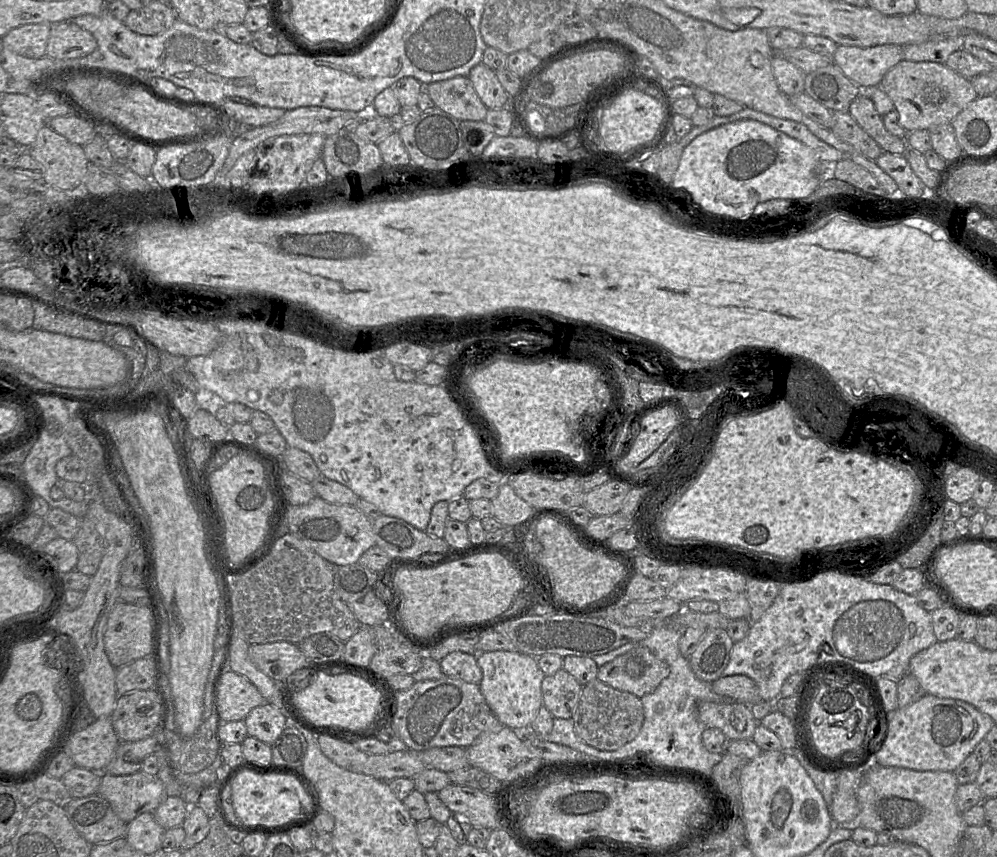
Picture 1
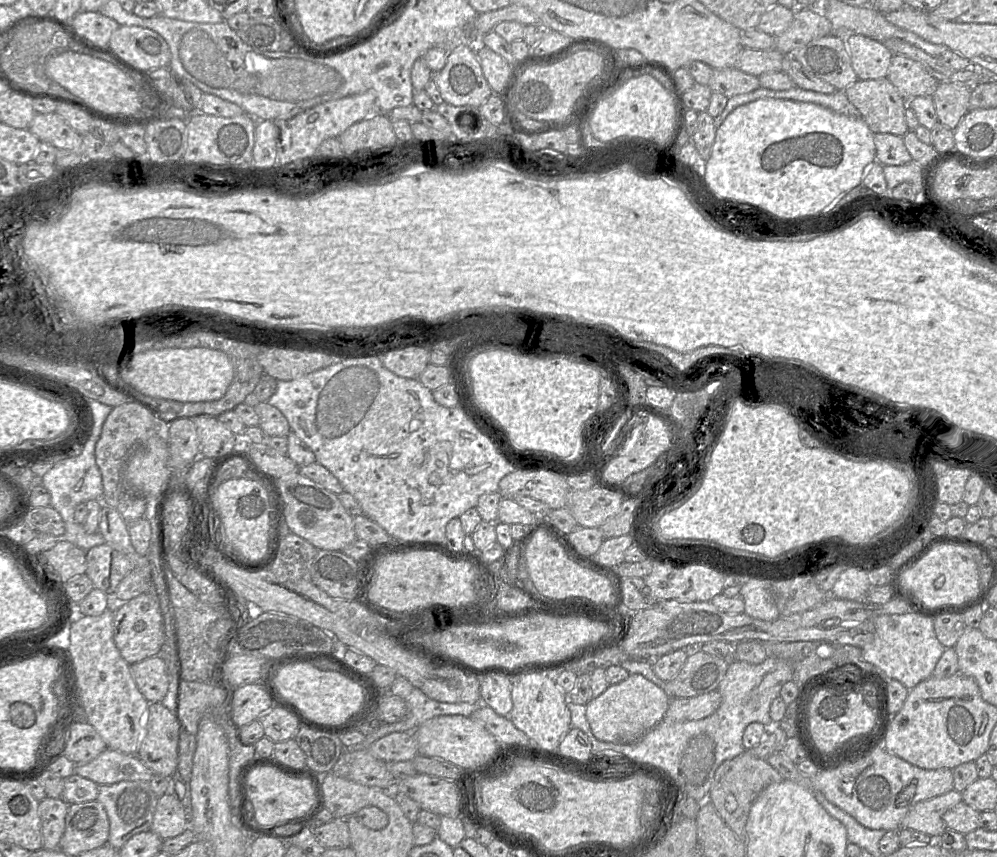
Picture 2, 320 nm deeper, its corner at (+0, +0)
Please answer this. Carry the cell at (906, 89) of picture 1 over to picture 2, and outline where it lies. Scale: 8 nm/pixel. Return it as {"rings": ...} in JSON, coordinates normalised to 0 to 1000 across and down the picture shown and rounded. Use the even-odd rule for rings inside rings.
{"rings":[[[901,63],[895,67],[890,91],[908,118],[921,112],[936,112],[942,97],[924,75]]]}

